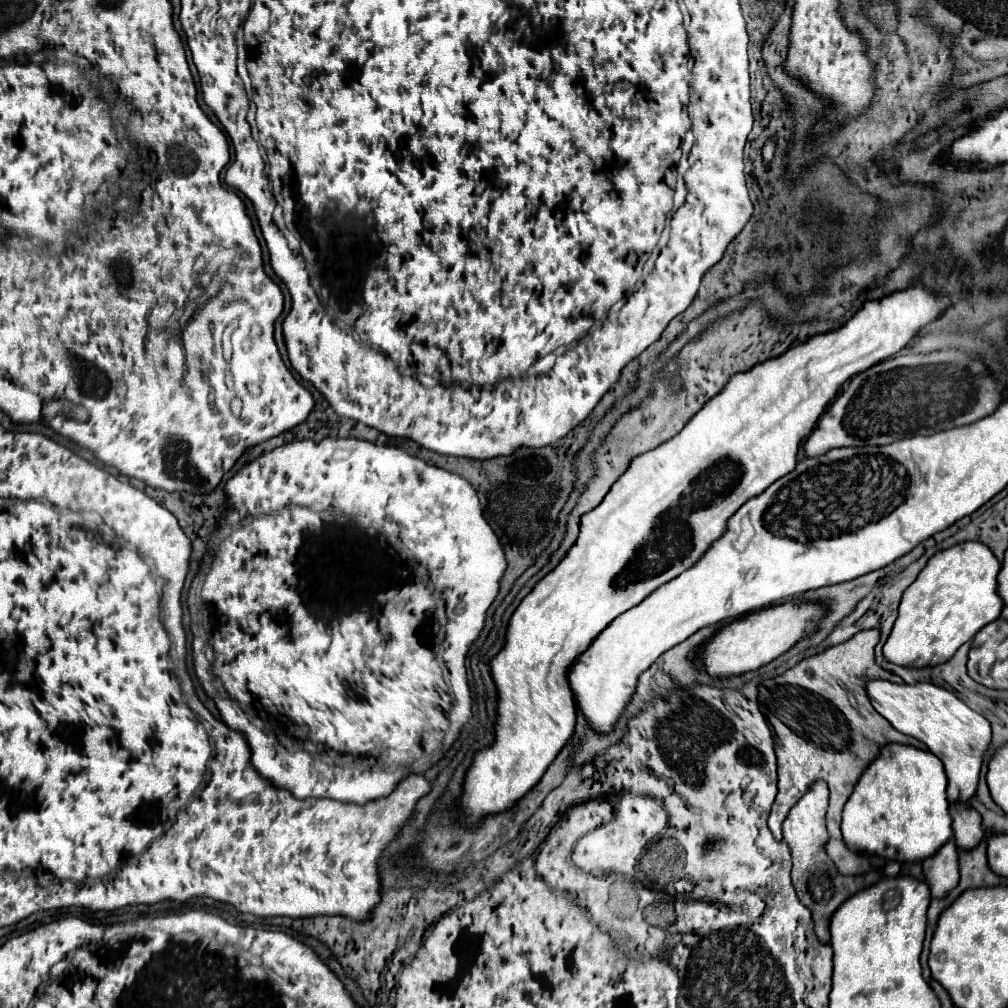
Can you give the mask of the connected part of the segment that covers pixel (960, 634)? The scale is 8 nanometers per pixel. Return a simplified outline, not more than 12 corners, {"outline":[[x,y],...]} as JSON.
{"outline":[[936,553],[904,591],[884,659],[942,665],[1000,617],[998,559]]}

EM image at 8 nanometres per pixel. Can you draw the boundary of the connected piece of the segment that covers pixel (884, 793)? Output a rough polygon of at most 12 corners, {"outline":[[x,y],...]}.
{"outline":[[886,745],[842,811],[844,843],[898,861],[952,837],[940,759]]}

